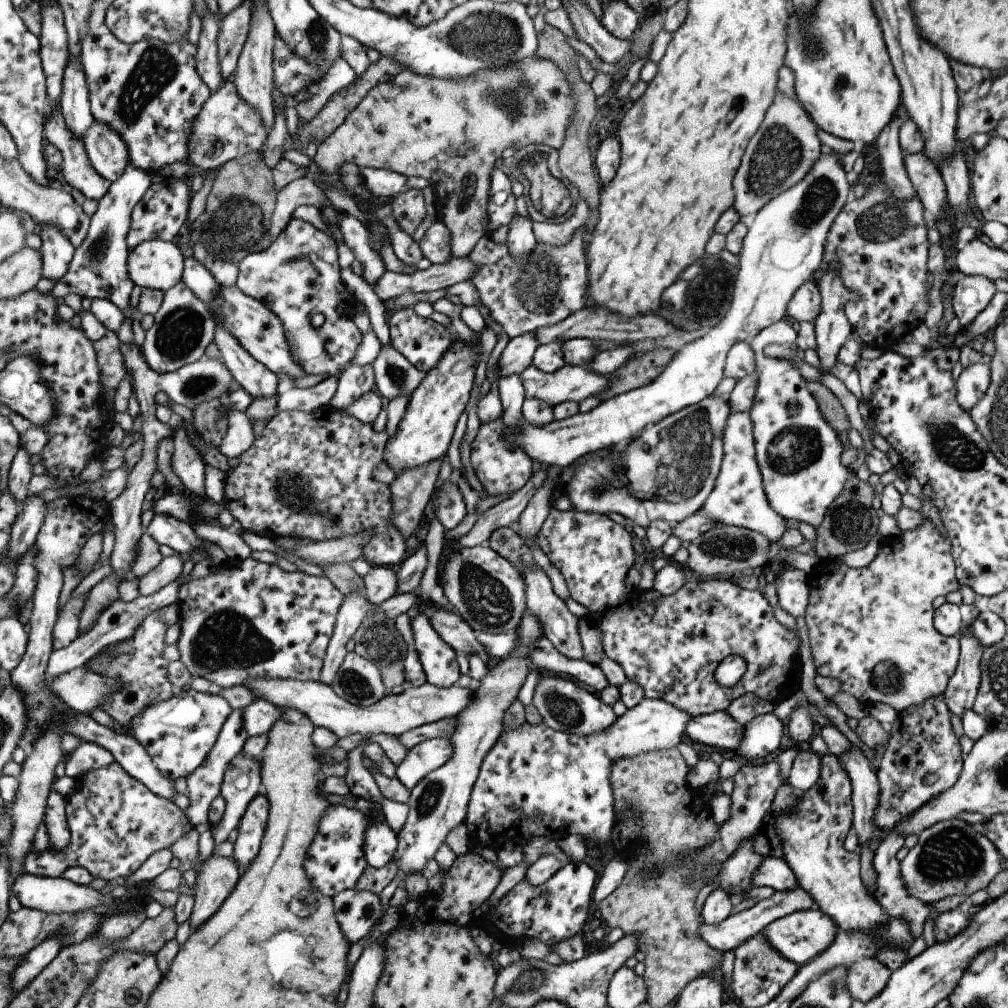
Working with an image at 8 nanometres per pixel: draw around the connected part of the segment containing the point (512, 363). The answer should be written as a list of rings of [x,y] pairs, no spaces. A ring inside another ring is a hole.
[[[533,331],[509,339],[496,364],[497,379],[498,376],[507,376],[507,374],[518,376],[531,364],[532,356],[539,346],[537,340],[533,338]]]

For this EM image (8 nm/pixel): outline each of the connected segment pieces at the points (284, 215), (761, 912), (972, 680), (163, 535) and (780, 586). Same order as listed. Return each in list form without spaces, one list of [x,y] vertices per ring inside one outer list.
[[[309,176],[300,177],[283,186],[278,194],[278,203],[275,204],[274,216],[271,216],[271,228],[269,228],[271,238],[277,237],[279,232],[283,231],[291,220],[295,208],[300,205],[311,205],[318,211],[325,206],[331,206],[337,212],[337,220],[341,220],[344,215],[344,212],[331,204]]]
[[[797,885],[793,890],[787,890],[787,892],[773,892],[769,898],[759,900],[759,902],[748,910],[743,910],[737,914],[731,914],[722,922],[714,924],[713,926],[707,923],[701,923],[701,926],[699,926],[699,935],[703,942],[709,944],[710,948],[723,954],[727,951],[733,951],[739,944],[743,944],[745,940],[749,940],[751,936],[761,933],[761,930],[763,930],[769,922],[778,920],[787,914],[791,914],[791,912],[803,911],[812,907],[814,907],[814,903],[811,900],[811,896],[808,896]]]
[[[969,625],[957,636],[960,654],[951,678],[942,693],[943,701],[950,714],[961,716],[965,710],[972,708],[979,687],[979,658],[983,647],[975,636],[971,636]]]
[[[156,514],[144,532],[153,536],[159,545],[168,545],[177,554],[190,555],[196,549],[203,550],[217,566],[228,559],[219,544],[203,540],[197,536],[192,522],[184,522],[167,514]]]
[[[791,567],[775,577],[777,604],[794,619],[804,617],[809,597],[808,581],[805,573]]]

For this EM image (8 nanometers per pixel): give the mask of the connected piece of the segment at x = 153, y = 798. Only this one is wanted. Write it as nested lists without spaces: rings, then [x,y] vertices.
[[[117,762],[91,770],[78,781],[77,792],[66,800],[66,814],[72,833],[69,846],[64,850],[31,851],[25,858],[26,873],[58,878],[64,877],[67,868],[81,867],[95,879],[129,877],[155,852],[174,847],[179,838],[194,828],[175,802],[154,794]]]

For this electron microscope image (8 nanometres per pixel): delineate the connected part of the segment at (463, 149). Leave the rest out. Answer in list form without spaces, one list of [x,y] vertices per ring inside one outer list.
[[[523,58],[517,64],[511,66],[501,66],[501,68],[493,68],[493,70],[482,70],[477,72],[475,76],[467,76],[461,82],[459,80],[437,80],[431,76],[417,76],[413,72],[402,71],[395,74],[386,82],[379,82],[359,100],[359,103],[347,114],[345,120],[340,126],[337,126],[327,138],[323,138],[322,142],[317,146],[317,152],[313,156],[313,162],[323,174],[335,174],[341,168],[341,164],[353,164],[358,168],[375,168],[391,170],[405,177],[423,177],[429,180],[429,185],[435,190],[435,196],[440,204],[440,221],[449,231],[449,258],[465,259],[469,256],[469,252],[473,250],[475,244],[485,235],[487,228],[487,200],[489,197],[489,174],[494,168],[495,160],[500,158],[501,152],[505,148],[515,148],[515,151],[527,144],[541,143],[553,149],[559,149],[565,138],[567,126],[571,122],[571,114],[573,114],[573,98],[571,98],[571,90],[569,84],[563,76],[563,72],[559,72],[559,68],[555,68],[553,62],[549,60],[541,60],[539,58]]]

